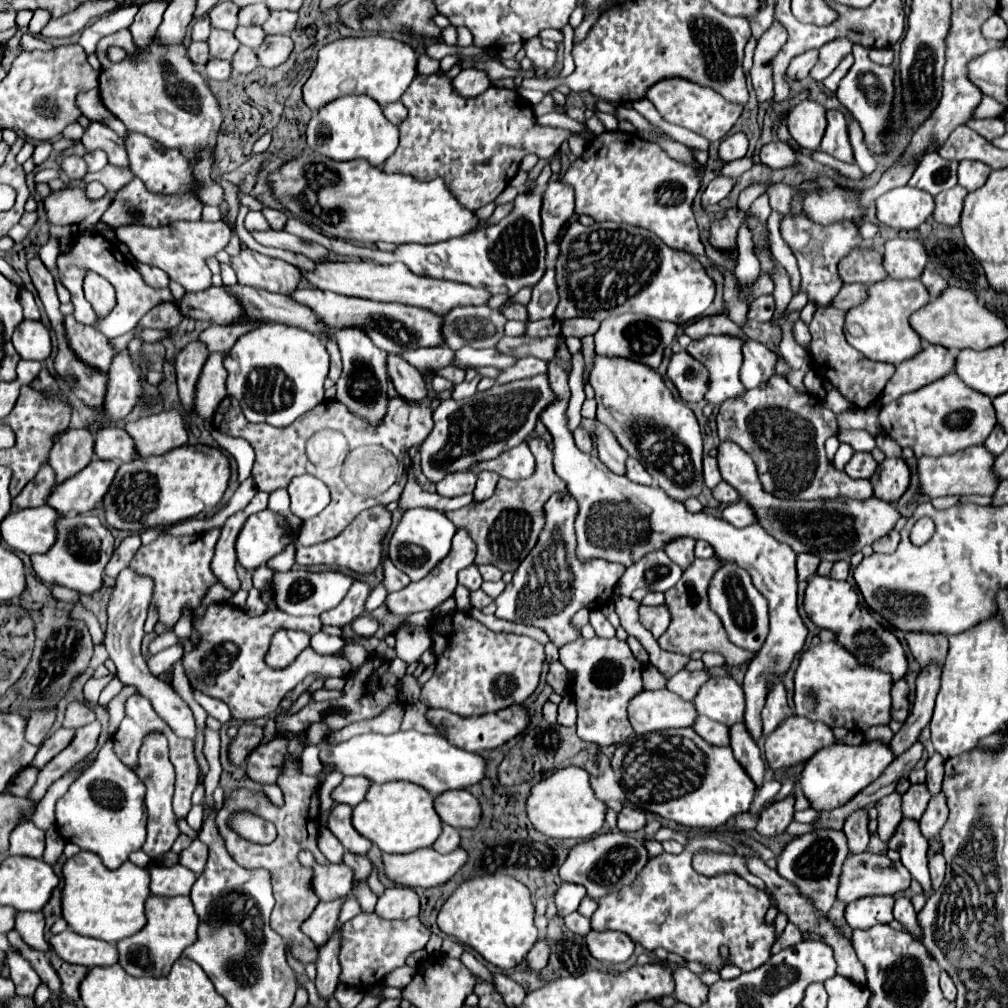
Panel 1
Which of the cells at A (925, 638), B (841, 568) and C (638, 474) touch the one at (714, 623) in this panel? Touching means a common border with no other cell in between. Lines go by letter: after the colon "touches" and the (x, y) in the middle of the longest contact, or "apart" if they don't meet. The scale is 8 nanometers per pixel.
A: apart
B: apart
C: apart

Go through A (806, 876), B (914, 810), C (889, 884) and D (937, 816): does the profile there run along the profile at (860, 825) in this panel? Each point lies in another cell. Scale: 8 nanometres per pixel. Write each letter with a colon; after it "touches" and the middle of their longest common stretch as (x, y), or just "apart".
A: touches (846, 842)
B: apart
C: touches (857, 854)
D: apart

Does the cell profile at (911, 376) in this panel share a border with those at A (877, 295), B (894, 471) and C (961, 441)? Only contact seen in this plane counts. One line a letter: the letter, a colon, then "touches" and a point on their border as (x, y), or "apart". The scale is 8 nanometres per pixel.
A: touches (913, 356)
B: apart
C: touches (919, 388)

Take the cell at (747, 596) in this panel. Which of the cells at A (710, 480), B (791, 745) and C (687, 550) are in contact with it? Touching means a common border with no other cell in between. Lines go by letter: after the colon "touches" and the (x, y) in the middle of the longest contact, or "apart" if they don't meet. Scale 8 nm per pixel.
A: apart
B: apart
C: apart

